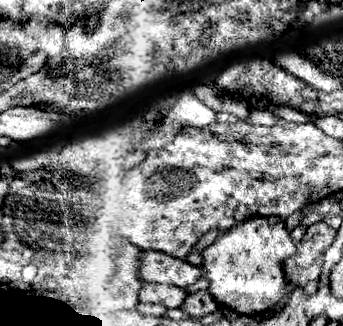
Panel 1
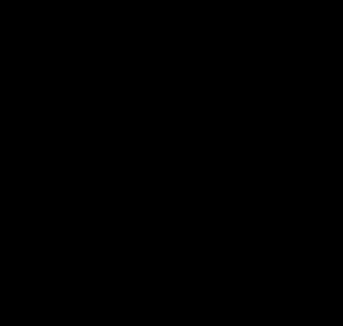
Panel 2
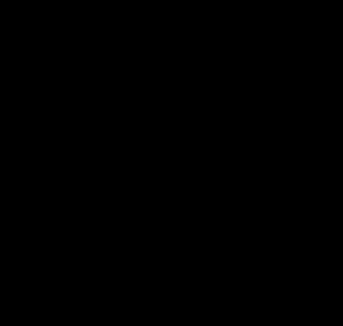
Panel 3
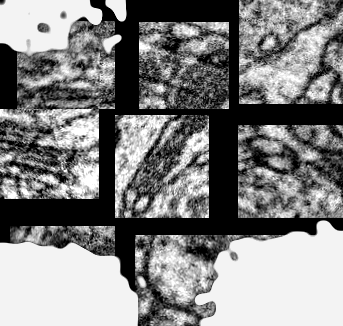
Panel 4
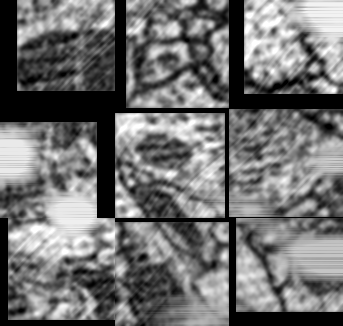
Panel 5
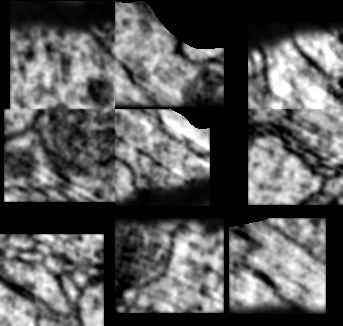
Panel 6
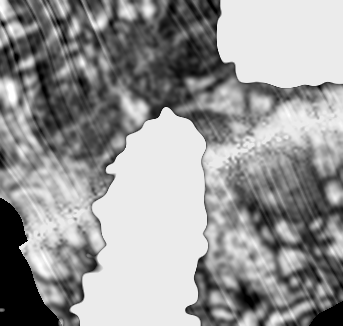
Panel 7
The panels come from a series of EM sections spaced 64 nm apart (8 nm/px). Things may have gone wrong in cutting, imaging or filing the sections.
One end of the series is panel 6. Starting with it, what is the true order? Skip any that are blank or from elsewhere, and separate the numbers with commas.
6, 4, 5, 1, 7

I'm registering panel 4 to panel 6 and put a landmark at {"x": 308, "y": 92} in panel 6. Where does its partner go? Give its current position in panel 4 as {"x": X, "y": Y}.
{"x": 93, "y": 177}

